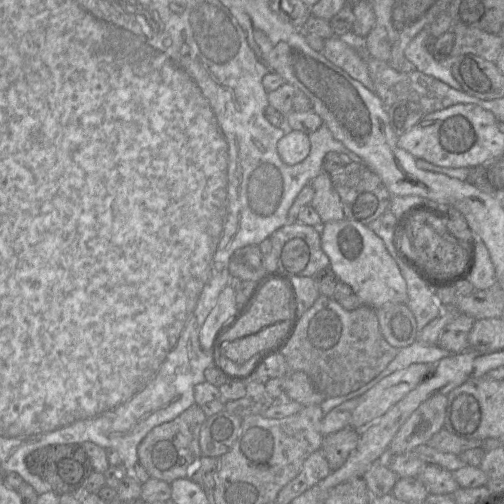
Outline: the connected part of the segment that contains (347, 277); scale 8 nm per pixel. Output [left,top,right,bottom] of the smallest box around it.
[319,218,407,309]

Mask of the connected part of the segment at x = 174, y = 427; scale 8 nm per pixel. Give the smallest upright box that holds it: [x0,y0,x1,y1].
[138,404,206,484]

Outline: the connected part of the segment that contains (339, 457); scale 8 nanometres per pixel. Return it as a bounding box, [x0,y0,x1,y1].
[321,427,361,471]

